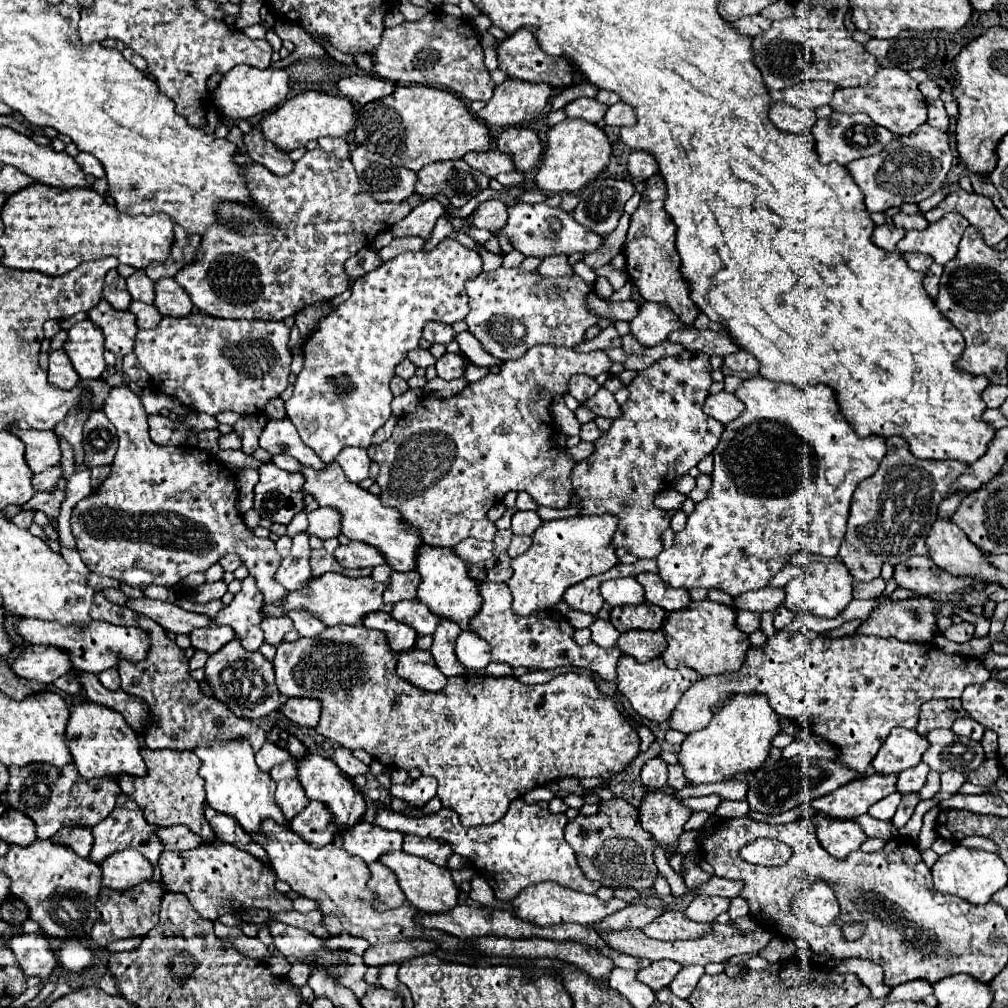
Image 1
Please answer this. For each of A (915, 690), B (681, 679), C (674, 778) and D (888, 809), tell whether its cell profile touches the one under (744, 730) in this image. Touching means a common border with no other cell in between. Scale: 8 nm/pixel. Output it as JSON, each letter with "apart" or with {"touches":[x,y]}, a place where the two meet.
{"A":{"touches":[733,695]},"B":"apart","C":{"touches":[682,772]},"D":"apart"}

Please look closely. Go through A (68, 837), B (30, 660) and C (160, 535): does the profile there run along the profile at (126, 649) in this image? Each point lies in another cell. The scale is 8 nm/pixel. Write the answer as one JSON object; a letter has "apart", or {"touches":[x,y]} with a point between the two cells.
{"A":"apart","B":{"touches":[57,648]},"C":"apart"}

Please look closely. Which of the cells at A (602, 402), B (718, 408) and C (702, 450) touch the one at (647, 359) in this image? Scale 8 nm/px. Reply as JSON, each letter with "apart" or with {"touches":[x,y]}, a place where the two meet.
{"A":"apart","B":"apart","C":{"touches":[659,359]}}

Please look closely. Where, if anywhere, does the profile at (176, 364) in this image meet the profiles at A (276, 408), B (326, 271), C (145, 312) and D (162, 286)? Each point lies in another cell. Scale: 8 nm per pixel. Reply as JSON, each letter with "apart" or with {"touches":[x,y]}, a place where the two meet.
{"A":{"touches":[269,401]},"B":{"touches":[239,319]},"C":{"touches":[152,328]},"D":{"touches":[177,316]}}

